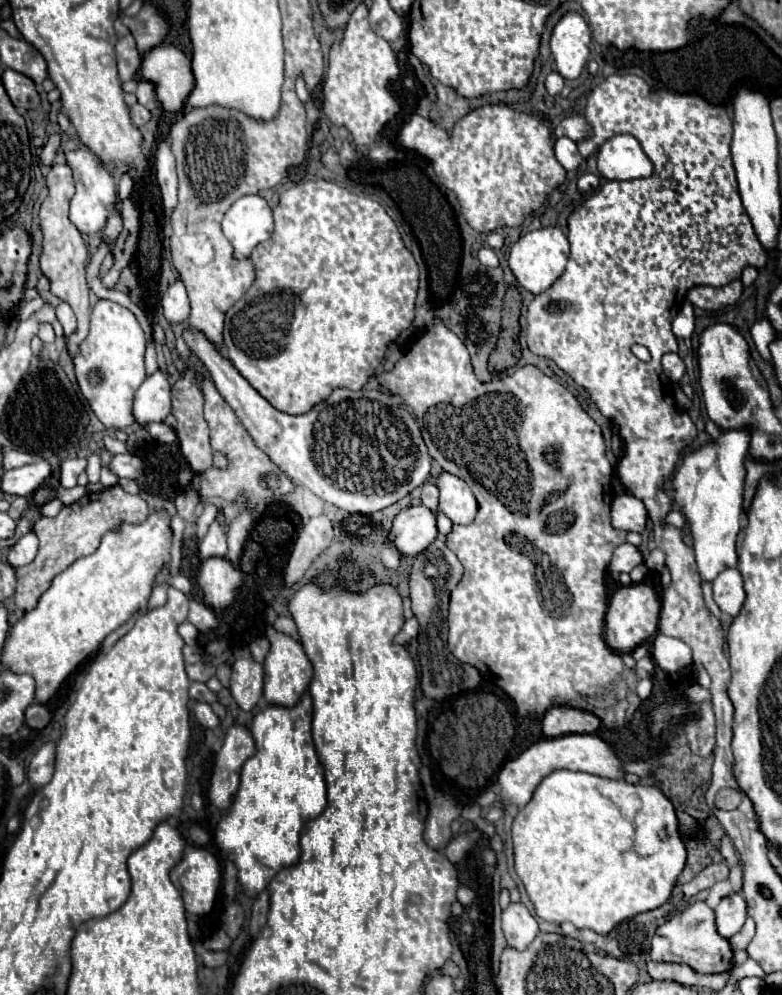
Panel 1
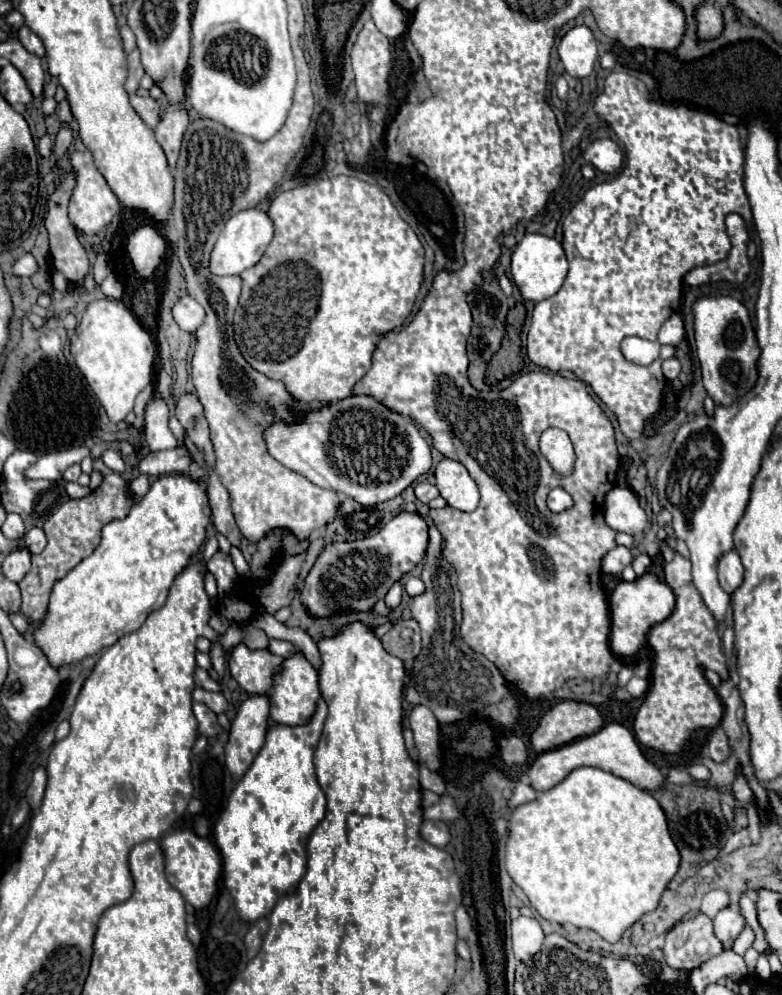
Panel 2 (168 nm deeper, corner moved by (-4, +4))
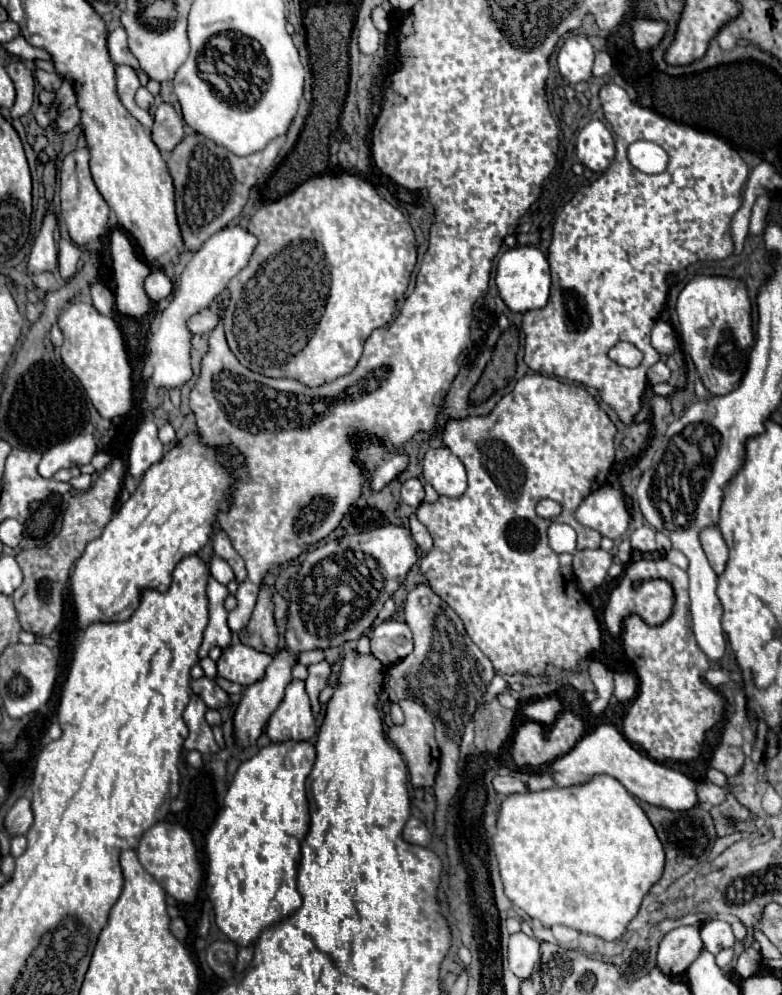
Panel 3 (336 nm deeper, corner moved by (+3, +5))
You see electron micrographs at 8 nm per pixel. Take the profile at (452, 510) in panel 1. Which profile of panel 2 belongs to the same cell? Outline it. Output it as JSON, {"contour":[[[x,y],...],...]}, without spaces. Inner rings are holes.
{"contour":[[[442,459],[436,465],[436,487],[446,503],[460,511],[474,511],[478,507],[478,487],[466,467],[454,459]]]}

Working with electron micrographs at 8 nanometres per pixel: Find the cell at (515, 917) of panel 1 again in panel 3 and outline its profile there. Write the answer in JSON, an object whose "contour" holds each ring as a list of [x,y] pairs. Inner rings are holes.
{"contour":[[[523,932],[509,936],[509,968],[517,978],[529,978],[539,960],[539,942]]]}

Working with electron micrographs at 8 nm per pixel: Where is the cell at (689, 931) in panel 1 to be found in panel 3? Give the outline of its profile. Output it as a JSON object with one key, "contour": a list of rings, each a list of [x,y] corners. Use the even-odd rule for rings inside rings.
{"contour":[[[679,926],[659,942],[657,966],[667,976],[679,976],[701,952],[703,940],[699,936],[699,926]]]}

